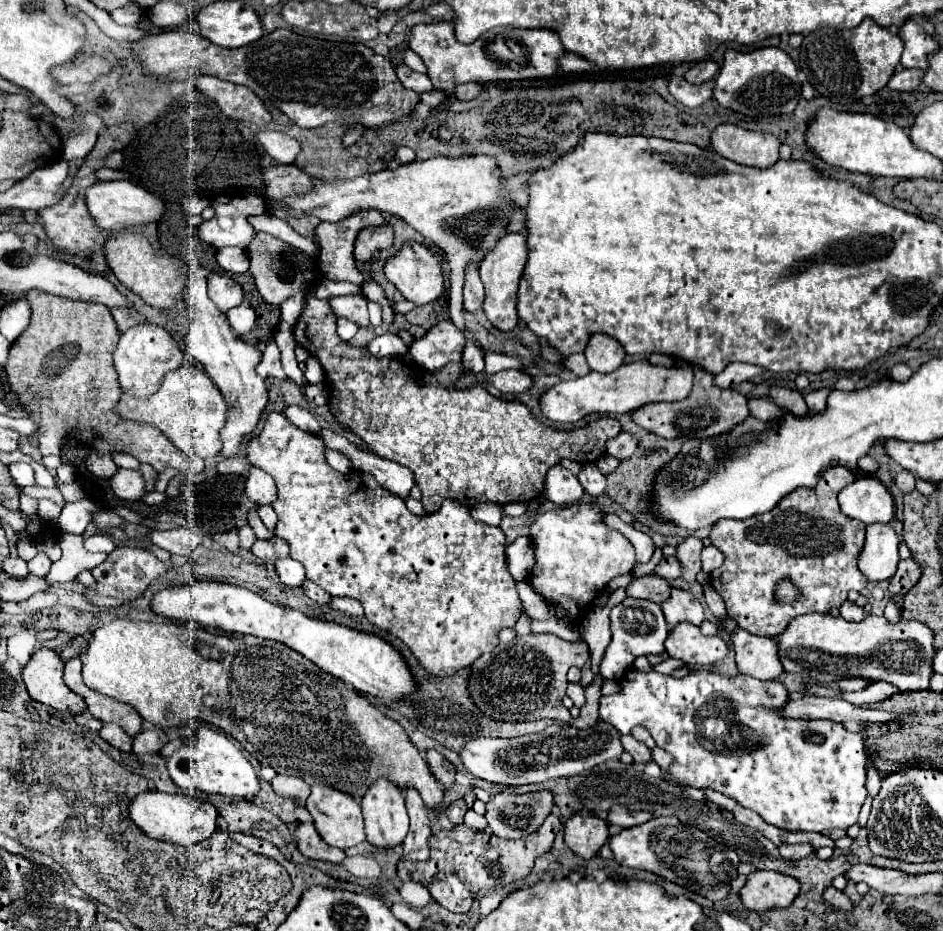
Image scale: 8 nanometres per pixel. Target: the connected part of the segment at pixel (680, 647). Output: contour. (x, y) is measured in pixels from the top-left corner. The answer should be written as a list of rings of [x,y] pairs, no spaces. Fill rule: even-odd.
[[[679,622],[665,640],[671,658],[679,658],[691,666],[711,666],[729,654],[729,642],[721,636],[705,636],[699,626]]]

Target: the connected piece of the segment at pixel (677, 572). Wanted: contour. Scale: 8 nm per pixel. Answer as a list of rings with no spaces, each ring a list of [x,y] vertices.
[[[669,556],[669,558],[663,558],[661,560],[661,564],[655,568],[655,574],[657,576],[663,576],[663,578],[669,578],[669,580],[673,580],[673,578],[679,578],[681,576],[681,564],[679,564],[679,560],[677,558],[673,558],[673,556]]]

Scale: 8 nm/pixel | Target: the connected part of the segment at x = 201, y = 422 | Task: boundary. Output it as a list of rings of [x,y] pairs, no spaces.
[[[181,366],[171,370],[159,390],[147,398],[135,398],[133,394],[123,392],[117,412],[121,418],[149,422],[163,430],[177,448],[181,448],[187,456],[213,458],[221,452],[221,428],[227,422],[227,400],[219,392],[217,384],[207,376],[205,370],[195,366]]]

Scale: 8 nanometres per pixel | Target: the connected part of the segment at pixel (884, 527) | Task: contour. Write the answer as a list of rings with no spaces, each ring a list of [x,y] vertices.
[[[869,524],[867,540],[859,556],[859,570],[871,580],[889,580],[899,564],[899,536],[889,524]]]

